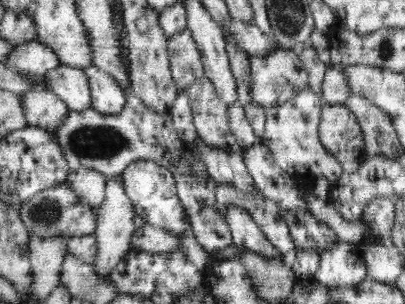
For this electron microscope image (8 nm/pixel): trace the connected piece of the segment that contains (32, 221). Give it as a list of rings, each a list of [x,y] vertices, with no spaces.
[[[67,183],[38,192],[34,197],[23,201],[19,207],[19,216],[28,235],[38,239],[93,235],[96,227],[94,210],[89,205],[84,205]]]

